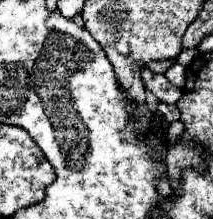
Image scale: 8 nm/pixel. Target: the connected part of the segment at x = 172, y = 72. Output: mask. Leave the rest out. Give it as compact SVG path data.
M175 64L173 68L169 68L169 72L165 74L167 80L177 86L177 88L183 88L185 86L185 68L181 64Z

